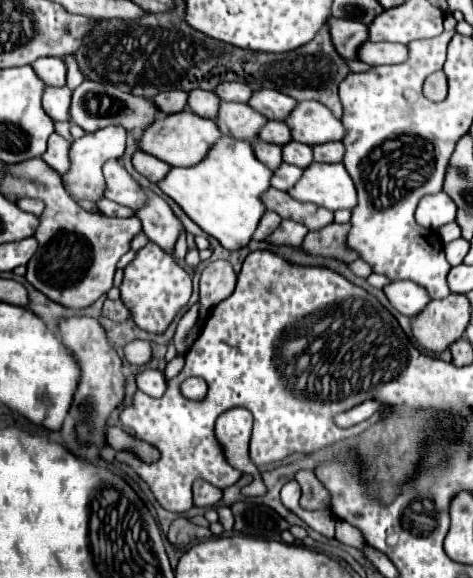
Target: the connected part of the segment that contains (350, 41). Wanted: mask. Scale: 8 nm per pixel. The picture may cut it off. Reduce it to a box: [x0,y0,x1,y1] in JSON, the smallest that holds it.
[330,18,368,60]

